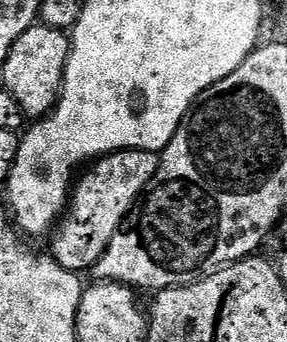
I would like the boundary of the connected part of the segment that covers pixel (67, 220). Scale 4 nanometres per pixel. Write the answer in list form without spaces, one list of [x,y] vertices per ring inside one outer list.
[[[135,150],[112,152],[95,161],[75,181],[66,211],[58,227],[51,233],[51,259],[58,266],[77,274],[91,270],[110,244],[110,238],[114,238],[114,234],[120,229],[120,223],[127,218],[144,193],[145,186],[154,178],[159,165],[160,157],[157,153]]]

